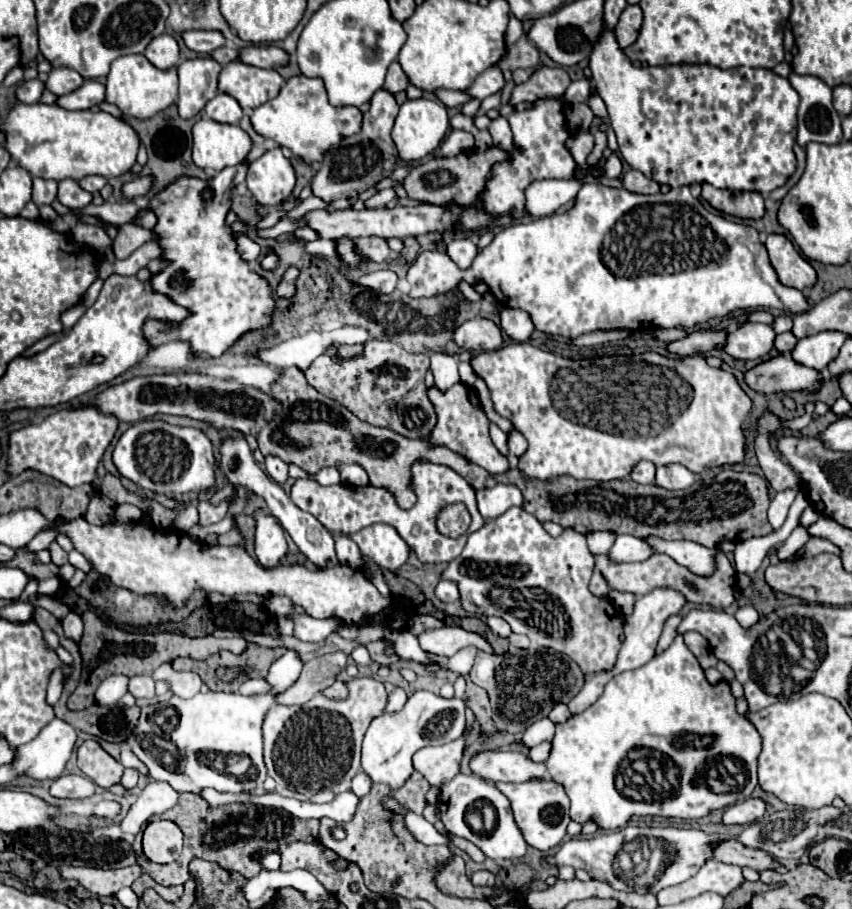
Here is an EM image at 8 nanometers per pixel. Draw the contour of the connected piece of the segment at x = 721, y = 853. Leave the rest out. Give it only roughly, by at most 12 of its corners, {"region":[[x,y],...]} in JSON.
{"region":[[736,838],[720,840],[714,858],[758,872],[778,866]]}

